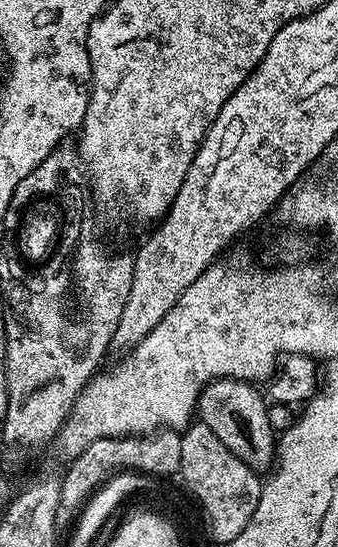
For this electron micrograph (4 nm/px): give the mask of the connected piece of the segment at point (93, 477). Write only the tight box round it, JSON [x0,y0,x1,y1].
[55,429,183,528]

